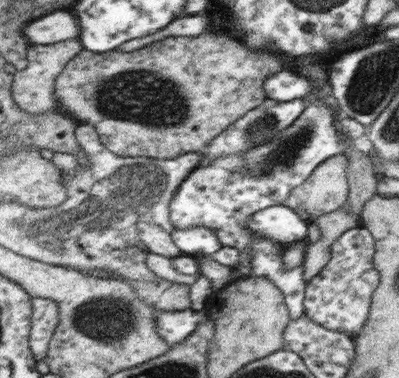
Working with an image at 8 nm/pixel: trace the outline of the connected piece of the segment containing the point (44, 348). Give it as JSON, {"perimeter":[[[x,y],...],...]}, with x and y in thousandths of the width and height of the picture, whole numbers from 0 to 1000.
{"perimeter":[[[85,788],[78,913],[95,955],[115,955],[150,860],[153,812],[138,791]]]}

